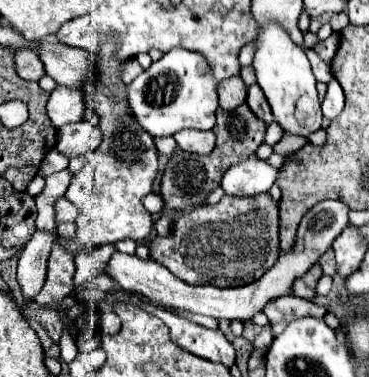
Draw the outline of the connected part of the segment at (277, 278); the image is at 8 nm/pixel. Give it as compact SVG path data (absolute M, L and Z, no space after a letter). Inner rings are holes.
M327 199L327 201L317 203L301 219L293 247L287 253L281 251L279 259L277 259L277 265L273 265L273 269L269 269L269 273L265 273L261 279L257 279L253 283L247 283L245 287L227 287L227 289L219 289L219 287L213 287L213 285L191 287L191 285L183 283L181 279L177 279L163 265L157 265L157 261L139 259L137 255L125 255L125 253L119 253L119 251L113 253L113 257L107 265L107 275L121 289L143 295L153 305L175 307L175 309L183 309L183 311L191 311L191 313L199 313L199 315L209 315L209 317L217 317L217 319L227 319L227 321L237 319L237 321L249 323L253 319L253 315L261 313L263 307L269 301L291 293L293 281L297 277L301 277L303 273L307 273L321 259L321 255L331 247L331 243L337 239L337 235L349 225L347 213L349 213L349 207L341 201Z

